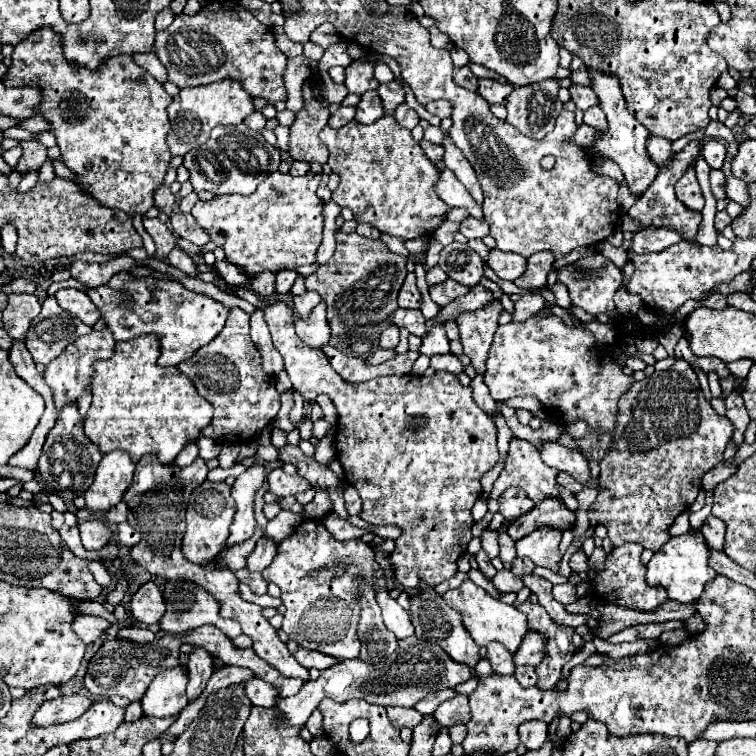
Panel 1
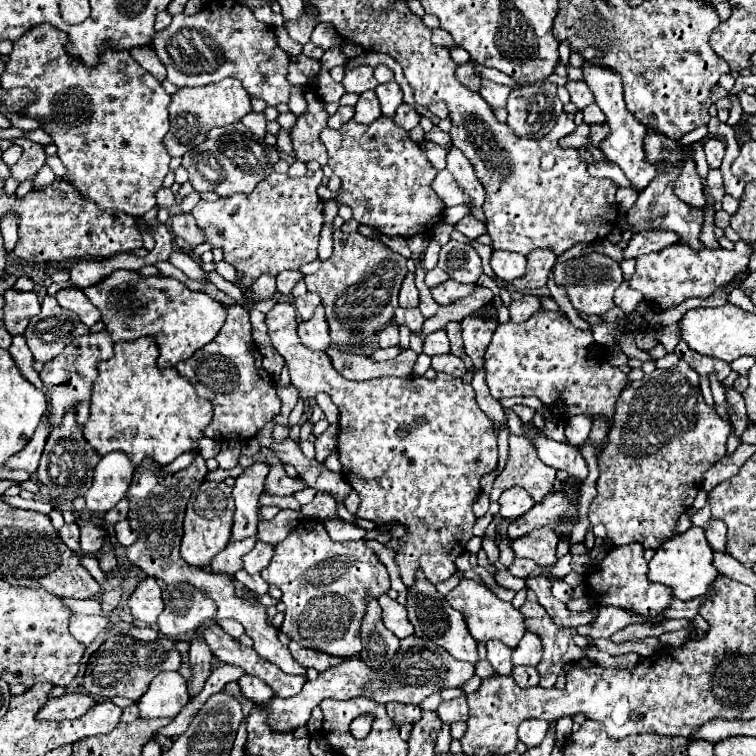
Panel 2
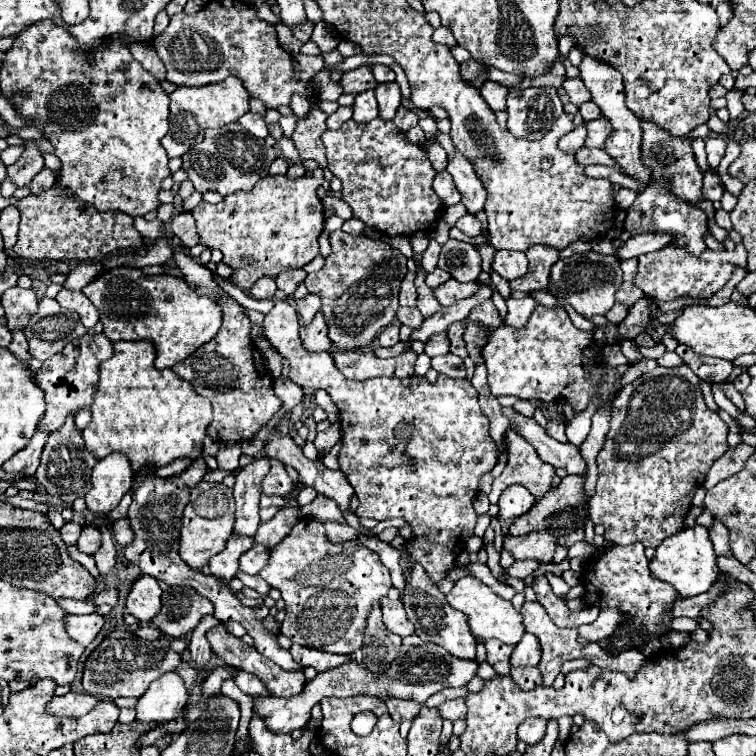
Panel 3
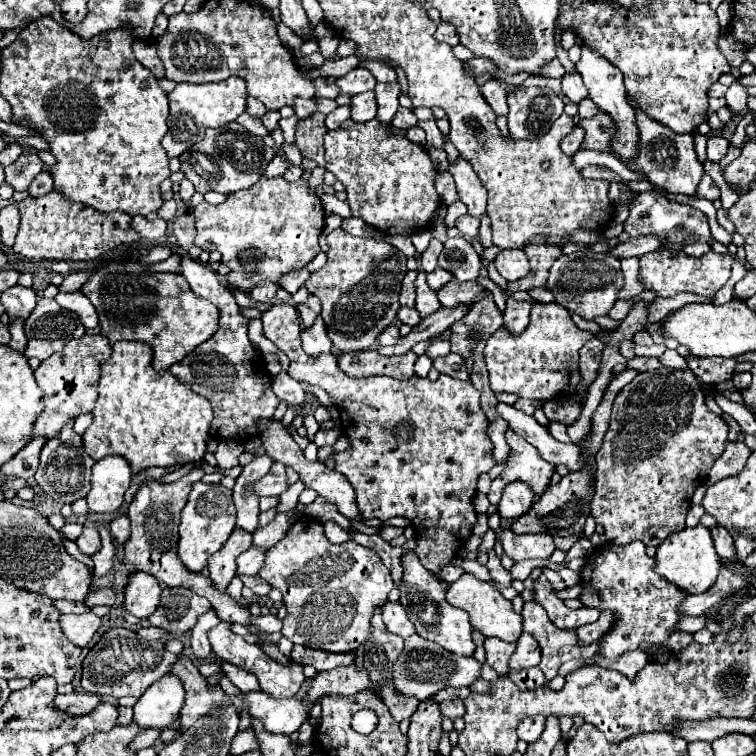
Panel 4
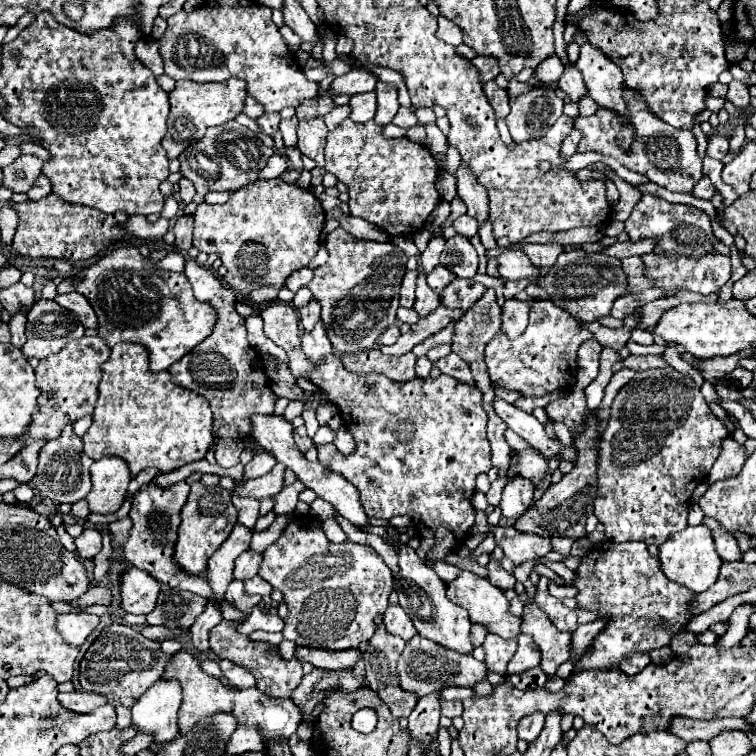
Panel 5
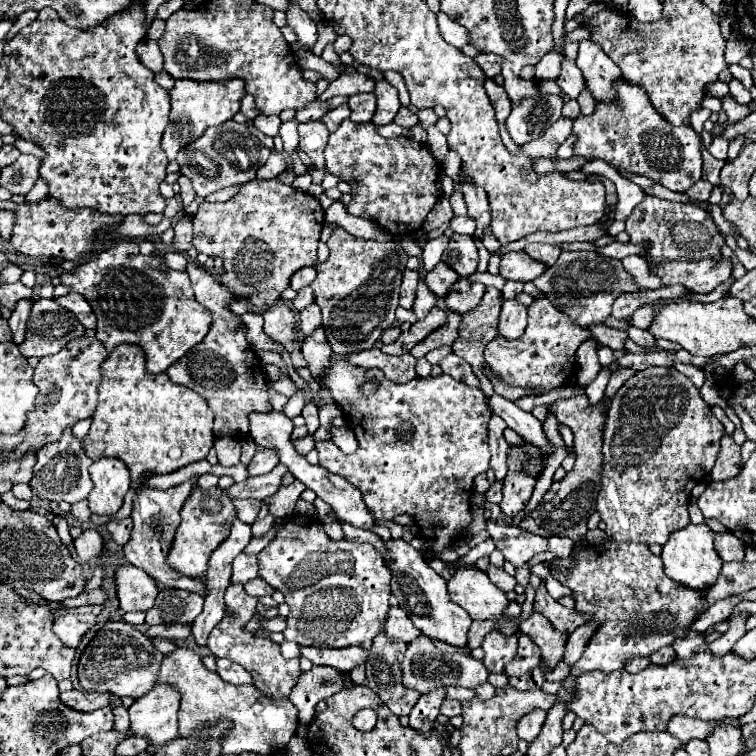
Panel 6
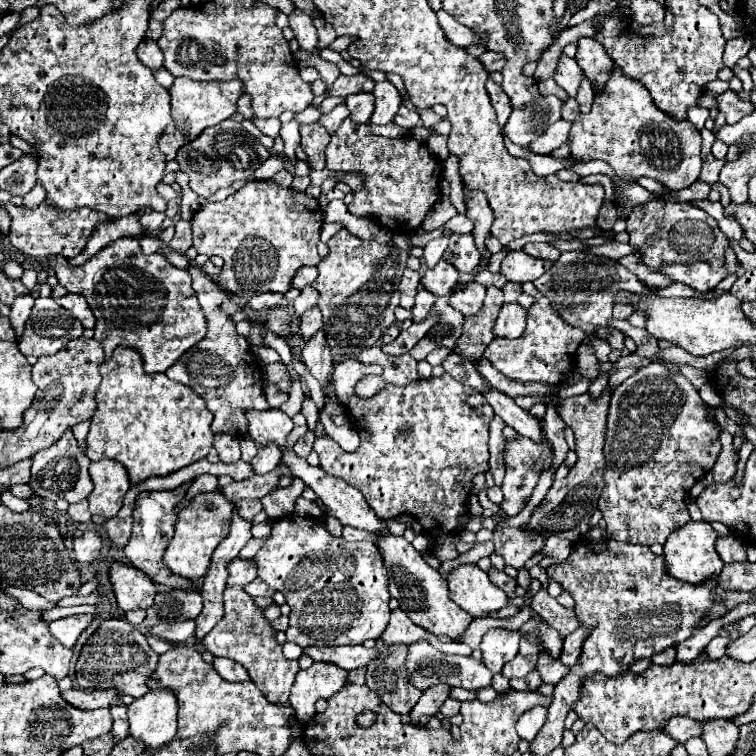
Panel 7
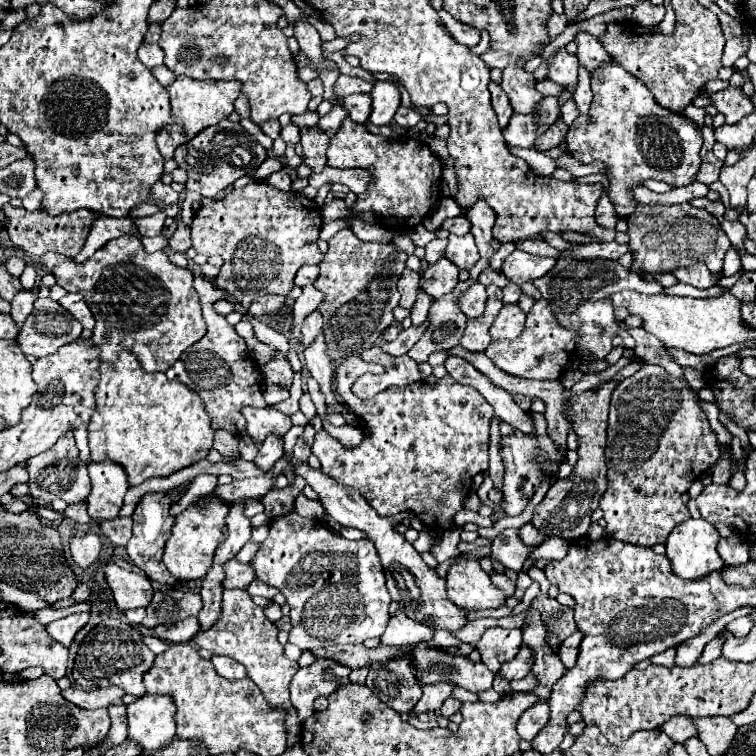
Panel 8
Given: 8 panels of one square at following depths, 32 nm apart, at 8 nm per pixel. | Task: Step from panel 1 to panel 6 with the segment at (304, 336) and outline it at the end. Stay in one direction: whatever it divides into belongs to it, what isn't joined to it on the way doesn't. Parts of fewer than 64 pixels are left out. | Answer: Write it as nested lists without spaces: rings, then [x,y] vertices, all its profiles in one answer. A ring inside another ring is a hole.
[[[320,326],[312,336],[304,338],[304,344],[302,344],[302,354],[304,354],[304,360],[308,362],[308,368],[310,372],[318,378],[318,376],[324,376],[328,366],[330,366],[330,344],[326,340],[326,334],[324,334],[324,328]]]

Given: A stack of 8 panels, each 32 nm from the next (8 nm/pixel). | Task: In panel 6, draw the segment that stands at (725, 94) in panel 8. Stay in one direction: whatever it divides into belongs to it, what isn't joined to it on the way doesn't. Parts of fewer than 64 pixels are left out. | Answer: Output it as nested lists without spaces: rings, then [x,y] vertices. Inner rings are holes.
[[[726,94],[722,100],[722,110],[728,116],[728,124],[736,124],[738,120],[742,120],[744,116],[750,114],[750,106],[748,104],[740,104],[736,102],[736,98],[732,94]]]

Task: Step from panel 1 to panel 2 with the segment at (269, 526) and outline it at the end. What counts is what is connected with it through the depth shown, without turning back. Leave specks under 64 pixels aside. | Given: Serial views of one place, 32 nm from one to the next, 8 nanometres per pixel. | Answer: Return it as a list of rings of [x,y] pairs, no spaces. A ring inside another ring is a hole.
[[[280,510],[272,520],[260,520],[258,524],[258,542],[266,542],[276,546],[278,542],[282,542],[288,532],[292,532],[292,528],[296,524],[300,524],[300,520],[304,520],[304,516],[296,510]]]

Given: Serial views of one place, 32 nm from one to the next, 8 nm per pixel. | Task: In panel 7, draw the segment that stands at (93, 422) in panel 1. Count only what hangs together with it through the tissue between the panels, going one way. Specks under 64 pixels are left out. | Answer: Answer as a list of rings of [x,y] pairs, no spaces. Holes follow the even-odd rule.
[[[118,348],[116,356],[112,358],[112,366],[102,364],[100,372],[102,372],[102,382],[96,392],[98,408],[92,416],[90,432],[88,432],[90,460],[112,458],[124,464],[130,476],[130,484],[140,484],[150,476],[168,476],[208,456],[214,442],[214,432],[210,428],[212,414],[206,410],[204,400],[196,392],[192,392],[188,386],[180,382],[168,380],[166,374],[144,372],[140,354],[132,352],[132,348]]]

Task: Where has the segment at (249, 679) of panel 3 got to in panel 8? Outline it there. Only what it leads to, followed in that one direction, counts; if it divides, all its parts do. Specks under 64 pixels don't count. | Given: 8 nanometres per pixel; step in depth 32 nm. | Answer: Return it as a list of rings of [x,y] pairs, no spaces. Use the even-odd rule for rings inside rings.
[[[212,656],[212,664],[216,668],[216,672],[228,680],[234,680],[234,678],[246,678],[246,668],[236,662],[234,658],[228,658],[228,656]]]

